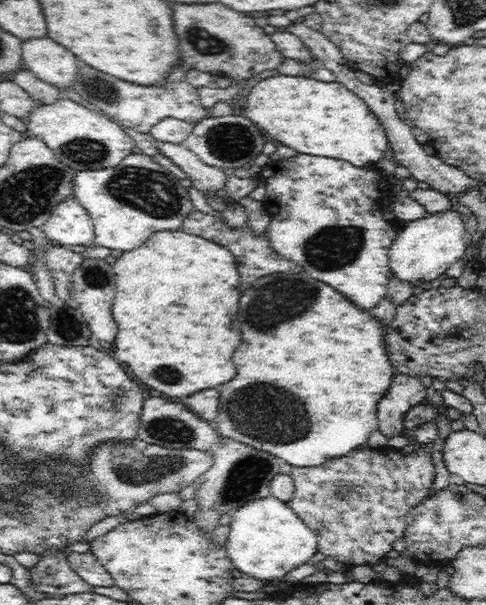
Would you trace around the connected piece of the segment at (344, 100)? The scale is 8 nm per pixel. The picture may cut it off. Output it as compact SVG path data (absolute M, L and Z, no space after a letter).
M273 75L257 83L246 95L243 105L245 117L253 120L265 135L297 149L299 153L345 159L355 167L363 167L363 165L376 164L375 161L379 161L385 155L385 149L389 145L385 137L386 131L383 131L379 120L369 111L363 99L359 99L353 91L349 91L345 85L337 81L325 83L305 76Z

